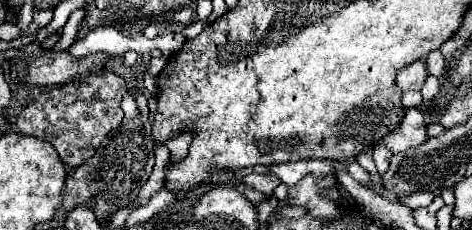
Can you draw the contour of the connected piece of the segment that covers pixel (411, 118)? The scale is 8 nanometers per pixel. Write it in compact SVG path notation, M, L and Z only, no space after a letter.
M406 108L402 122L392 132L378 138L374 142L374 146L384 146L392 154L398 154L406 148L414 148L414 146L422 144L426 138L428 136L426 136L426 124L424 124L422 114L416 108Z

